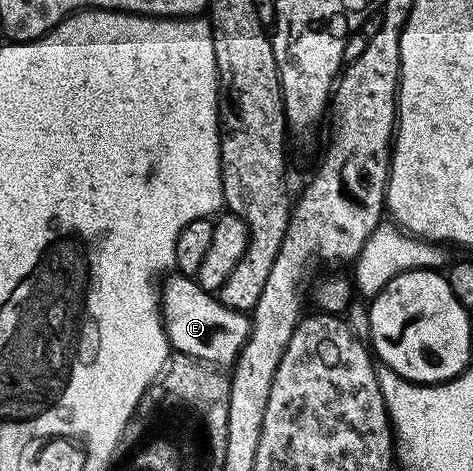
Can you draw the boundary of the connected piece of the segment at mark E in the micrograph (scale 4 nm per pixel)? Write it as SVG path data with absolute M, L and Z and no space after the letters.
M172 275L167 278L168 282L163 282L160 293L160 315L164 318L164 334L168 337L169 346L175 352L185 353L195 357L198 361L203 361L213 367L235 366L237 357L244 350L244 344L248 341L248 336L252 330L252 323L247 313L236 313L230 307L226 307L220 302L219 296L207 291L191 277Z

